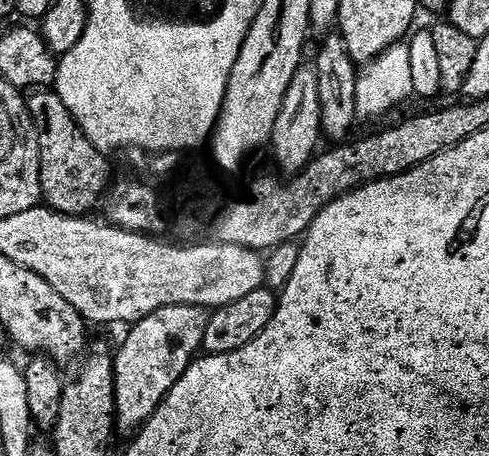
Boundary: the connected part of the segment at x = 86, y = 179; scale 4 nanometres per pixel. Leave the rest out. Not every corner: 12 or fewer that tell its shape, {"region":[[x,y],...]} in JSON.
{"region":[[54,90],[29,93],[43,201],[86,216],[111,187],[107,153]]}

